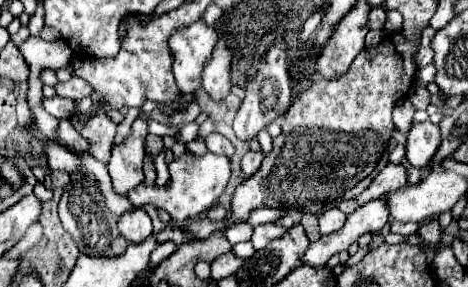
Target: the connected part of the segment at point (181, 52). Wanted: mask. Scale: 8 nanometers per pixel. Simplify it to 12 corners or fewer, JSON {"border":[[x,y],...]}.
{"border":[[201,20],[169,39],[183,94],[201,86],[217,30]]}

